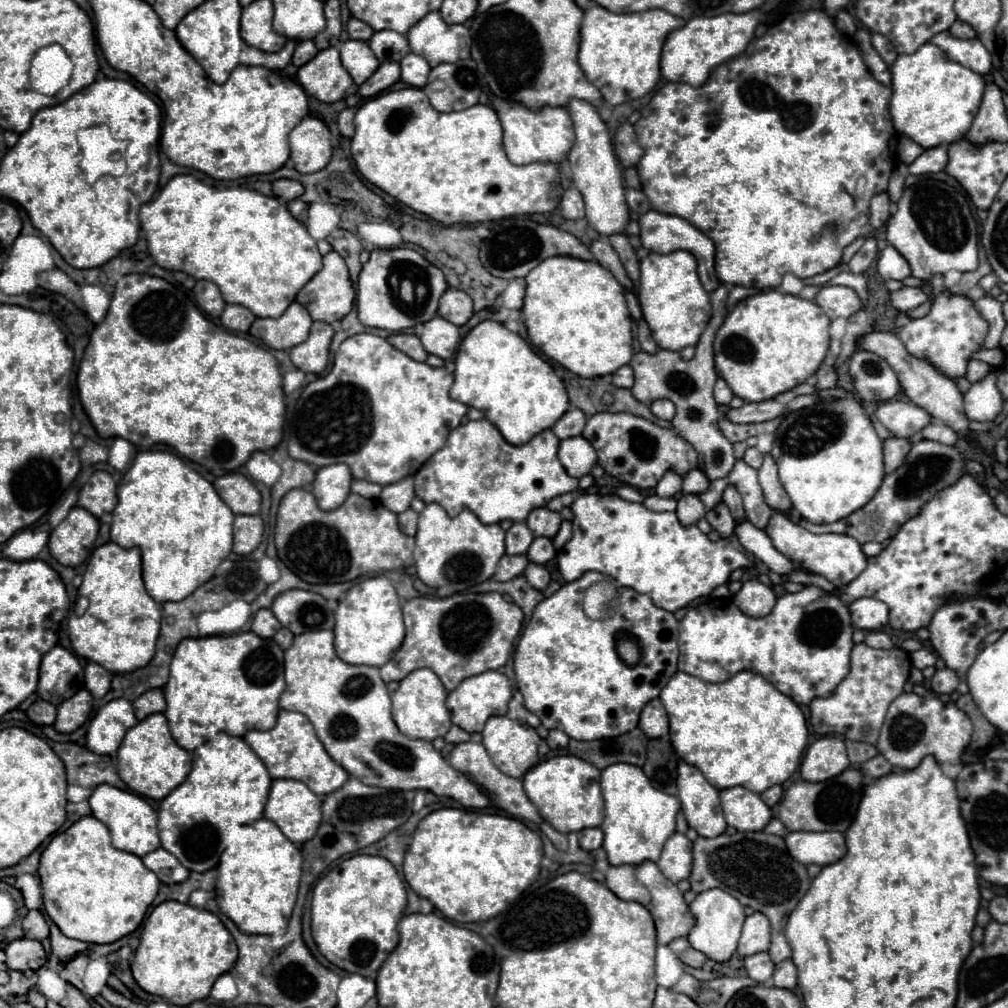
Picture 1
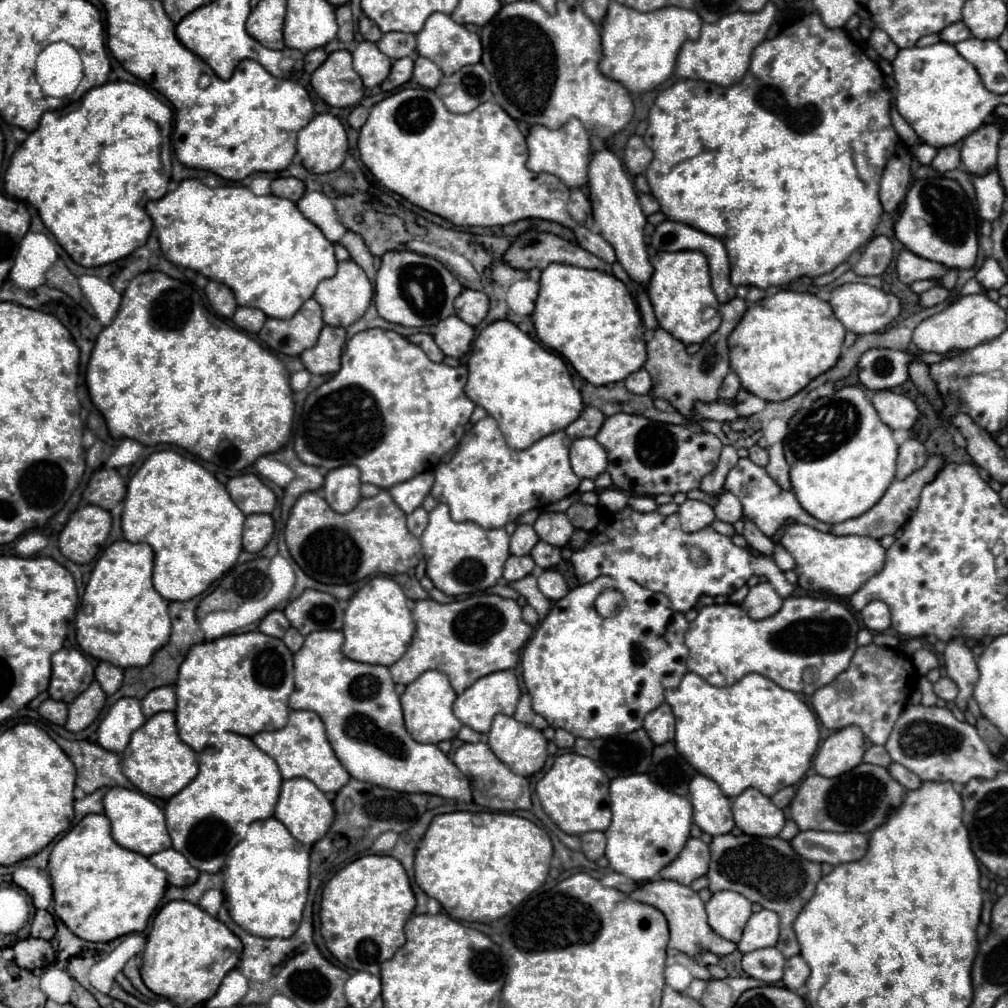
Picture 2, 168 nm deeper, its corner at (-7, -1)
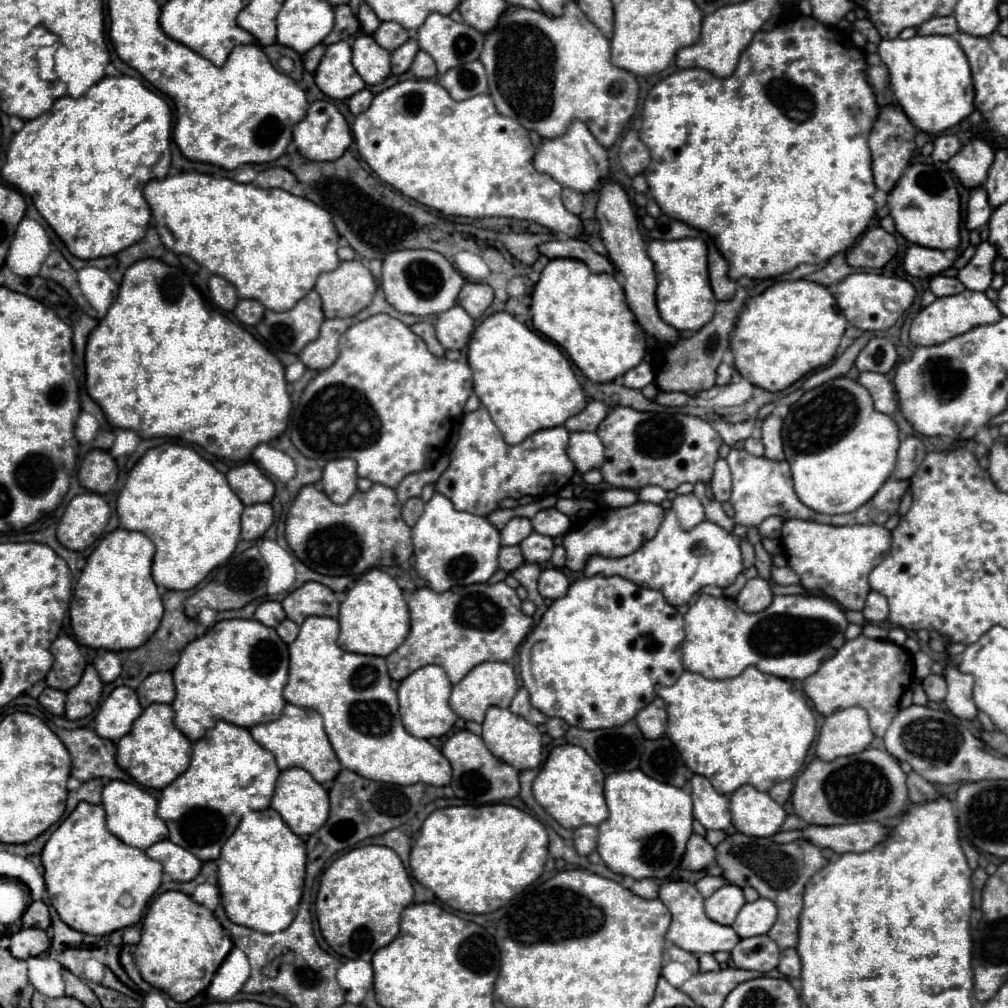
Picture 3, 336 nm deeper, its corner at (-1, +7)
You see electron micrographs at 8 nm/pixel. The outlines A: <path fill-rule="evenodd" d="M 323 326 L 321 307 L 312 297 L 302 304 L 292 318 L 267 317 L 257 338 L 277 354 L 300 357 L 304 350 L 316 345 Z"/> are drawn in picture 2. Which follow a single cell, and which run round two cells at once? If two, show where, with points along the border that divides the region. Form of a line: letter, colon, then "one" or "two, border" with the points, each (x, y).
A: one

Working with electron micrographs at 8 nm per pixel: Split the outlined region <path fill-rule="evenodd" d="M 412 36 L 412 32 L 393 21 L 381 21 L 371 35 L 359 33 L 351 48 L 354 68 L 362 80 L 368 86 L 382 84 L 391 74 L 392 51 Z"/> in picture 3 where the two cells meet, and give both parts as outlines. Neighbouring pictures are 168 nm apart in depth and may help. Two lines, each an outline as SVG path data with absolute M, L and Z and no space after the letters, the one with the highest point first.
M381 21L380 26L371 34L382 48L390 51L397 50L404 42L413 36L412 32L400 26L398 22Z
M359 33L352 48L355 70L368 86L382 84L391 74L391 53L382 48L374 37Z

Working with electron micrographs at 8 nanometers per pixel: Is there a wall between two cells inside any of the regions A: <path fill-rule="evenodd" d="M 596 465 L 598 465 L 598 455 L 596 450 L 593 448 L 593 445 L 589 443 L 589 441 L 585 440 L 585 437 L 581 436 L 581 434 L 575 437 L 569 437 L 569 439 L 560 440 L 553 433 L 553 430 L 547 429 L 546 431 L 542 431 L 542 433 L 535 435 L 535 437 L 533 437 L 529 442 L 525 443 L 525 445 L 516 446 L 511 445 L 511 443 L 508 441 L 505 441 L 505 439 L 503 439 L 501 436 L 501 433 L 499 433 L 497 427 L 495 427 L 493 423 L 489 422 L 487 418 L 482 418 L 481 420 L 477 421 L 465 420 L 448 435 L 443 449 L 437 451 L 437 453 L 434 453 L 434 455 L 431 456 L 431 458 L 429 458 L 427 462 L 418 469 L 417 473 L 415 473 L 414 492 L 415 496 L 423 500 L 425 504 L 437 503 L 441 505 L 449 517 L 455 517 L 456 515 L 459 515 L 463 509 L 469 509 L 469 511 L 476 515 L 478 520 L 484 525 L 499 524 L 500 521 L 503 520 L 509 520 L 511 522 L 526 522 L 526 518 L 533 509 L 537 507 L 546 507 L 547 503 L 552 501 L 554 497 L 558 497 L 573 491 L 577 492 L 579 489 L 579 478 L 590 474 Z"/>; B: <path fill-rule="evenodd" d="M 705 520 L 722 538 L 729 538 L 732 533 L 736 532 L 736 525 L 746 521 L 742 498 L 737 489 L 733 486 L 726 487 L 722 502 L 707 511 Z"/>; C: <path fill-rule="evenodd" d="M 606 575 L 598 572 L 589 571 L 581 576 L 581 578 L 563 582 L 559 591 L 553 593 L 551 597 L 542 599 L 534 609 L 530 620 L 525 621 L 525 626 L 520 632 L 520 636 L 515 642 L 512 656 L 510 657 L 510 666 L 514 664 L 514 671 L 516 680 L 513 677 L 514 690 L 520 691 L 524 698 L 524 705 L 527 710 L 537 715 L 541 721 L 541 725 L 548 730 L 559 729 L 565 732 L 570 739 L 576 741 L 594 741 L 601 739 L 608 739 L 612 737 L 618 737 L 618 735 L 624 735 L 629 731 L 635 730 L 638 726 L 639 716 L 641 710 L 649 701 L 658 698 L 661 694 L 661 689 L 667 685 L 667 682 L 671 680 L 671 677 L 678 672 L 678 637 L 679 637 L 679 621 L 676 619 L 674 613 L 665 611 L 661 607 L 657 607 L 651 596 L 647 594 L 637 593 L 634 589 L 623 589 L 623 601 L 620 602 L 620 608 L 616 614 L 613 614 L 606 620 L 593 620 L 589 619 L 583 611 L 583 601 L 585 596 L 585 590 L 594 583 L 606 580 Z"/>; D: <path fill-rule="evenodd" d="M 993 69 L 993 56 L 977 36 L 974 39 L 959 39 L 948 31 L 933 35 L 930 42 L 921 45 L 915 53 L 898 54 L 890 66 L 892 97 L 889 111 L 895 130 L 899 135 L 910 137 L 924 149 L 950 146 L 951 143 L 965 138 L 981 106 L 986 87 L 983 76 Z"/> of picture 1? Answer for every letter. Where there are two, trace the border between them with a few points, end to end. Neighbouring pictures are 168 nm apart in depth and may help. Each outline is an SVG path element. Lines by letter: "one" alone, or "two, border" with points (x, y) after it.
A: two, border (561, 440), (557, 452), (558, 460), (571, 476), (578, 479)
B: two, border (721, 502), (729, 509), (731, 516), (737, 524)
C: one
D: two, border (930, 42), (936, 44), (953, 60), (971, 68), (982, 76)

